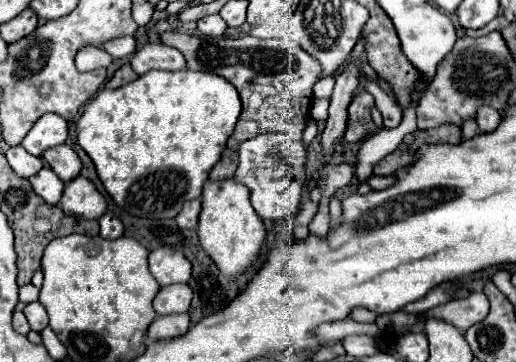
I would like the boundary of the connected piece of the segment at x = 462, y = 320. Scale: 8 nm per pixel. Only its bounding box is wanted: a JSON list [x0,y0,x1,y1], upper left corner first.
[426,292,490,330]

